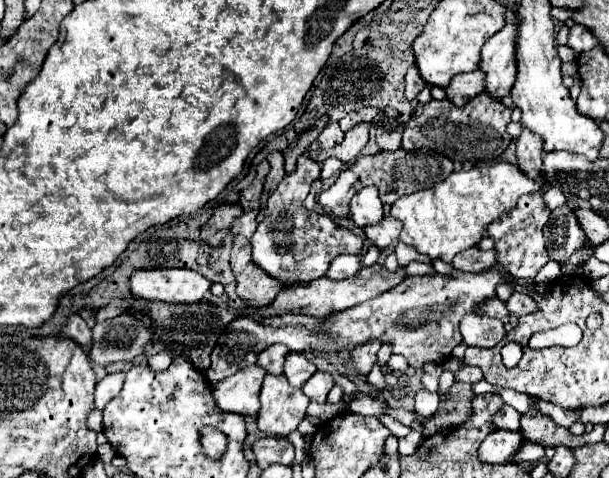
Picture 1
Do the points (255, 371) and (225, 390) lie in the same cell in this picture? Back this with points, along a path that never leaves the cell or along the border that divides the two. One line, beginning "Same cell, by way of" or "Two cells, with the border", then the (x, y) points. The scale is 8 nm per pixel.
Same cell, by way of (229, 394)

